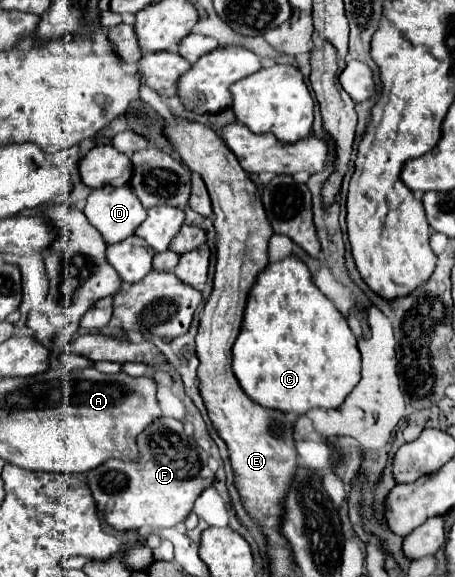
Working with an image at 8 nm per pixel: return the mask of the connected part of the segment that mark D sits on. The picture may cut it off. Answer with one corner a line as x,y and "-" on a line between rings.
105,186
93,190
83,208
107,244
117,244
135,234
135,228
147,218
147,210
129,186

